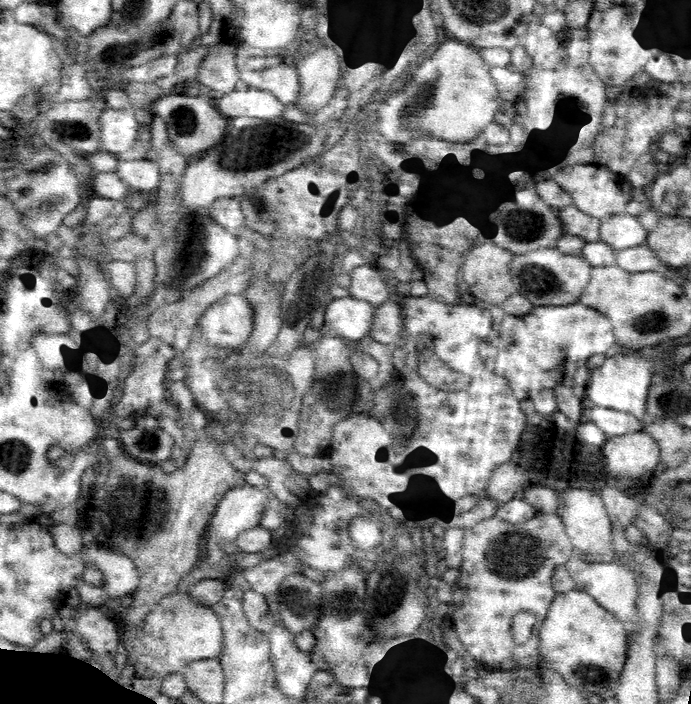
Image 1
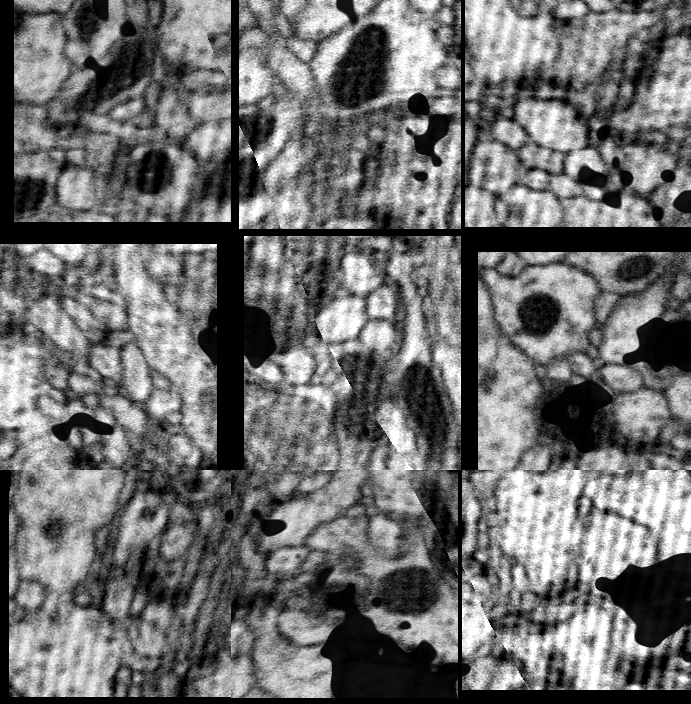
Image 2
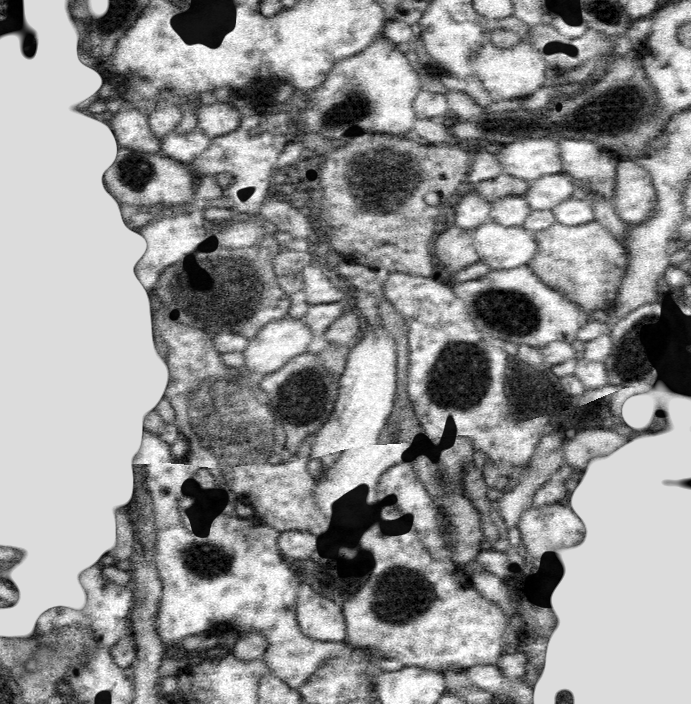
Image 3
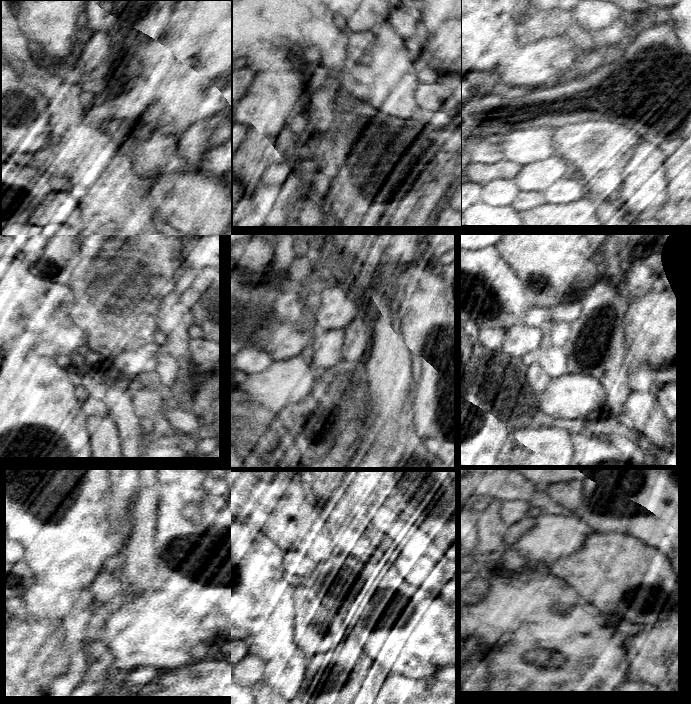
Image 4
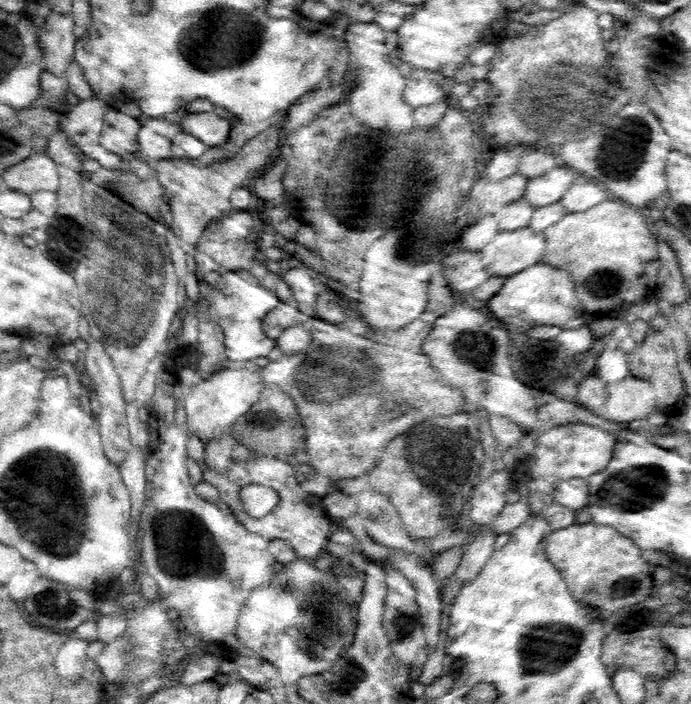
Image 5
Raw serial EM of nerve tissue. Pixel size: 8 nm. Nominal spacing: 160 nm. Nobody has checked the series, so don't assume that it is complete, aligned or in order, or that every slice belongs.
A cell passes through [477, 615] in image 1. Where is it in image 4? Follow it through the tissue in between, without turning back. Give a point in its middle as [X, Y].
[556, 537]

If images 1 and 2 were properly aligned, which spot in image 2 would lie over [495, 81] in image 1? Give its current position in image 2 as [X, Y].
[436, 26]

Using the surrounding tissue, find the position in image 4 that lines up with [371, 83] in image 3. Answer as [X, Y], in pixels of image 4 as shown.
[382, 68]

